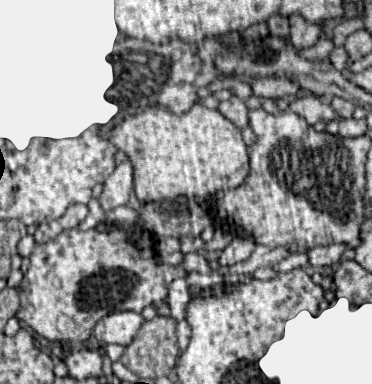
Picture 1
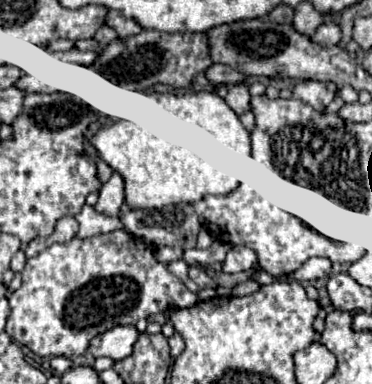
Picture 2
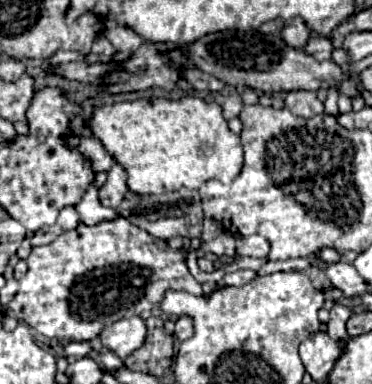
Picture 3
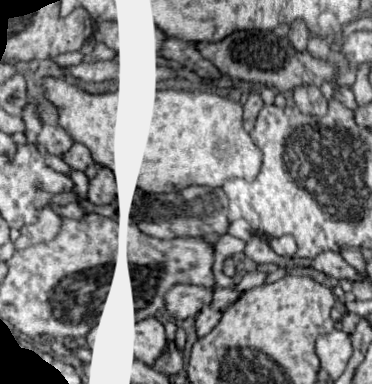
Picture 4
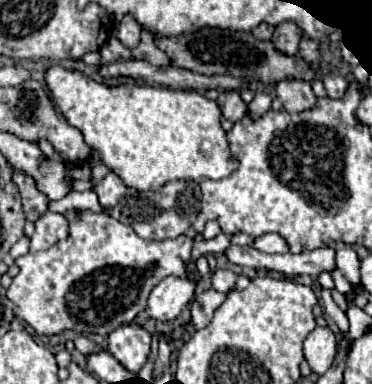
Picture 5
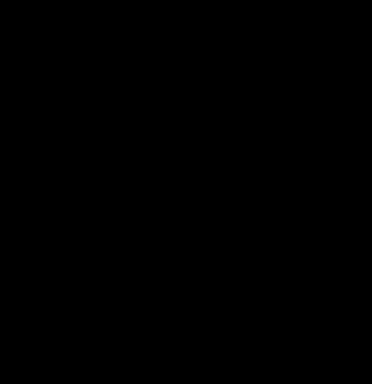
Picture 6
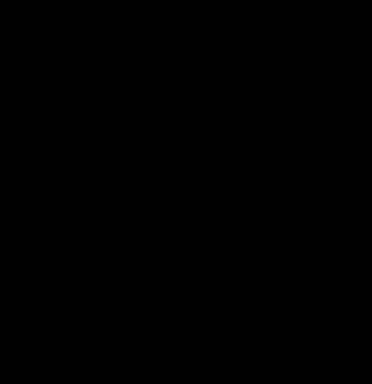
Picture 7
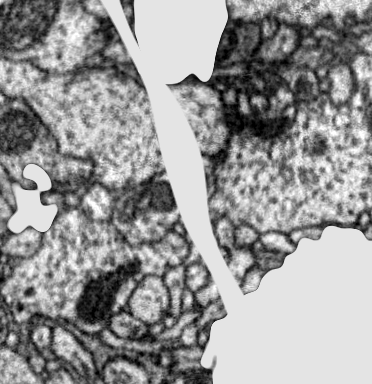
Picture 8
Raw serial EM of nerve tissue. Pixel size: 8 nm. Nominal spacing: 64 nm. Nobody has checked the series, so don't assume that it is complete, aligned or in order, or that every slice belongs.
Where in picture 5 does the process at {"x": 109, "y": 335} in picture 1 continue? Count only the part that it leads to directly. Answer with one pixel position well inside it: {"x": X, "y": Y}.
{"x": 131, "y": 345}

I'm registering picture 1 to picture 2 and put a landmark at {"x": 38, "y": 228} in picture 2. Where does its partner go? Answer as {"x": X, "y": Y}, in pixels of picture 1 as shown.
{"x": 45, "y": 216}

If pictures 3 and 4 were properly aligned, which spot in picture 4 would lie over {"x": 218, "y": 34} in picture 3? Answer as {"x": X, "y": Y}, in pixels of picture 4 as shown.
{"x": 246, "y": 34}

